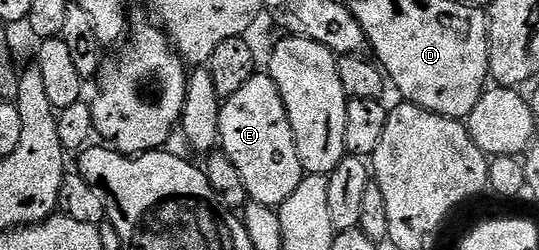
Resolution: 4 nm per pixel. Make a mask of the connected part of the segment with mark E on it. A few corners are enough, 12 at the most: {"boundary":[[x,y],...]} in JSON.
{"boundary":[[269,72],[223,100],[221,152],[251,201],[284,204],[304,176]]}

